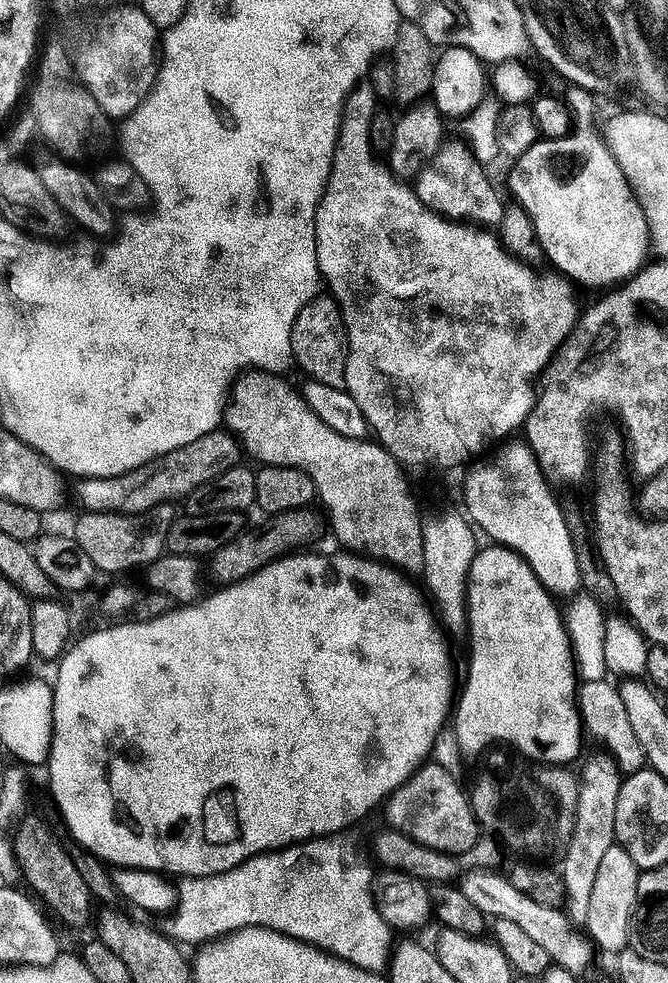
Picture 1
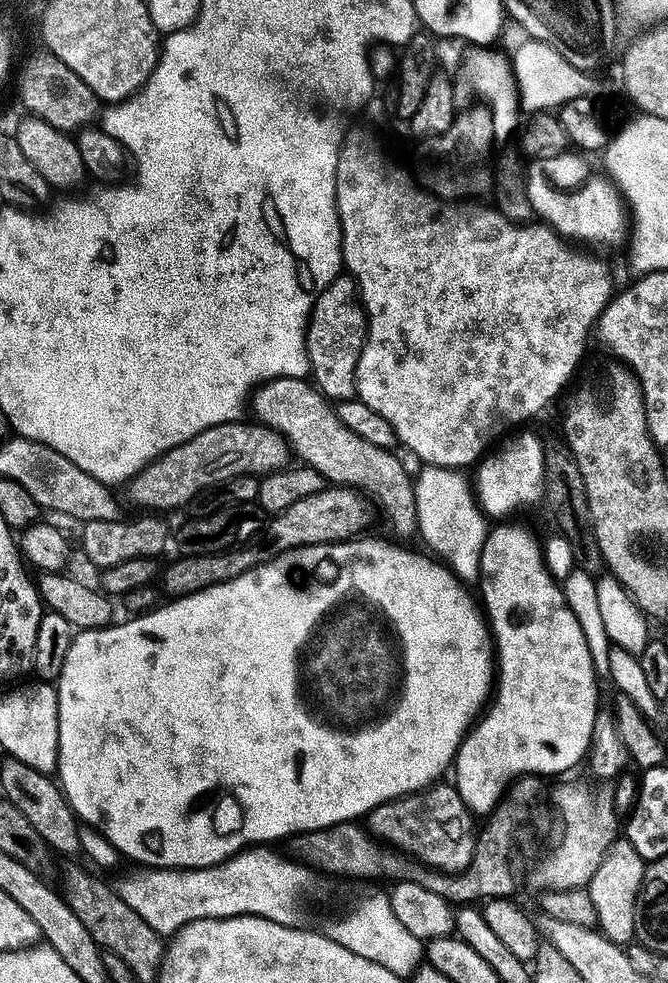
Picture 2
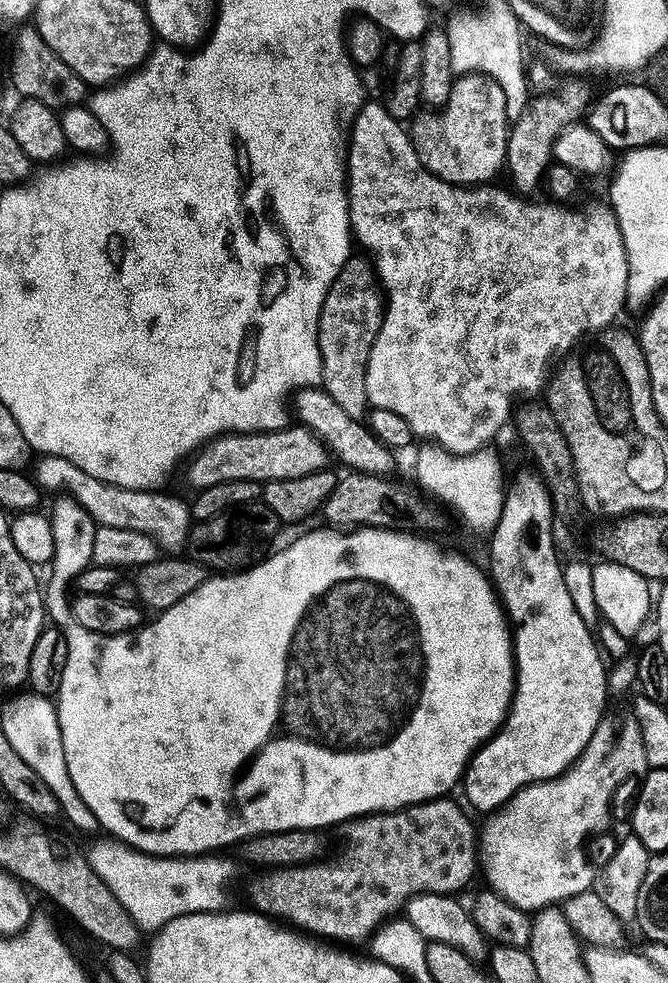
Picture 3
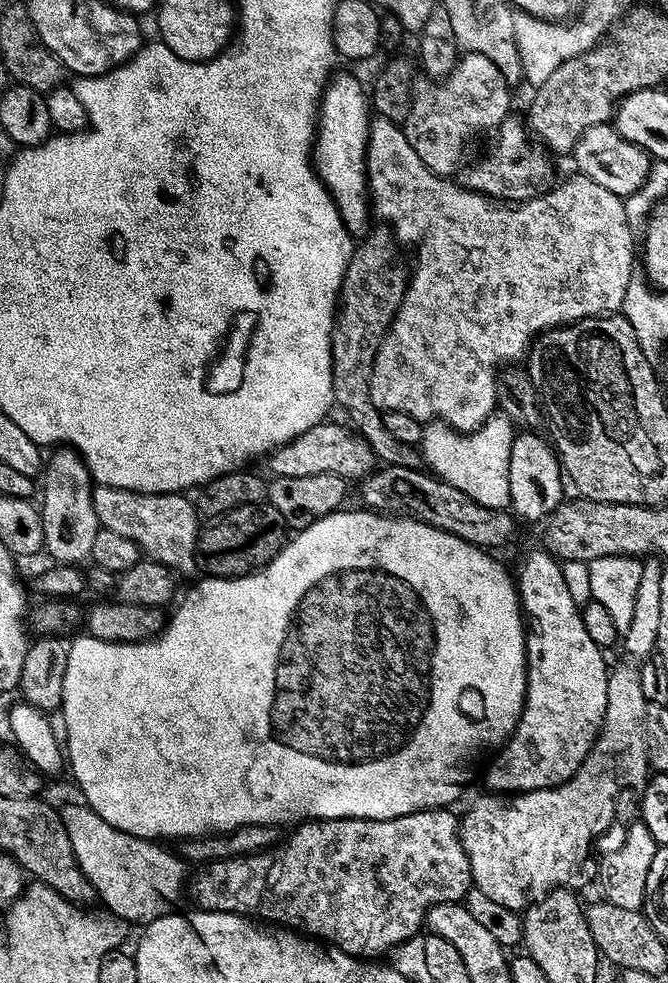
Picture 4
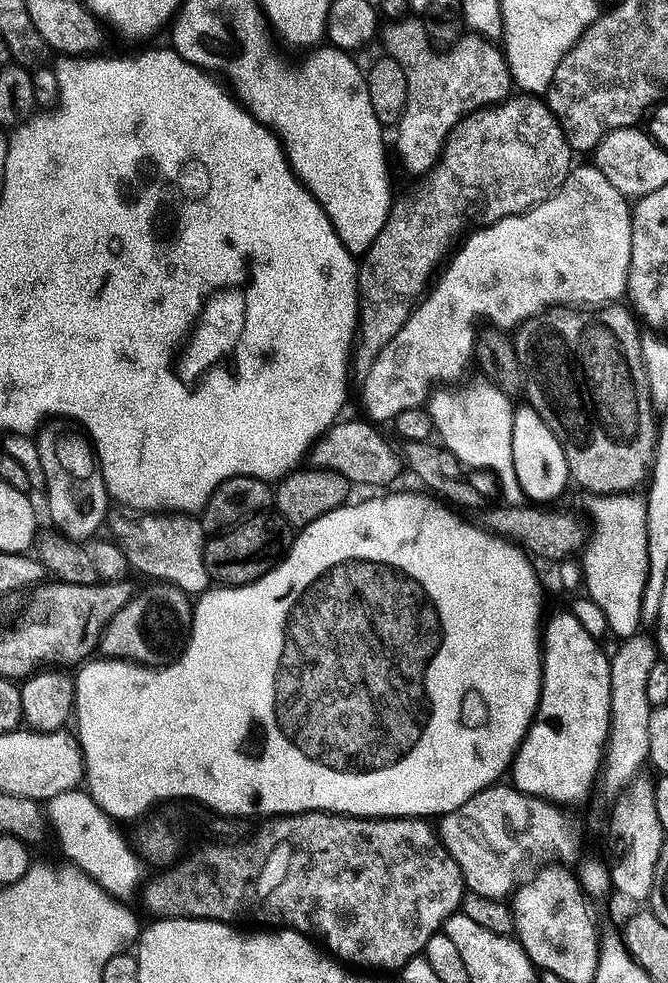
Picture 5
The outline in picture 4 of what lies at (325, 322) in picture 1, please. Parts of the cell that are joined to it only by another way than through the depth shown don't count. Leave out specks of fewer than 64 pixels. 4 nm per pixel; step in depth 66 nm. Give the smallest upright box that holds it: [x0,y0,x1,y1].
[332,226,422,469]

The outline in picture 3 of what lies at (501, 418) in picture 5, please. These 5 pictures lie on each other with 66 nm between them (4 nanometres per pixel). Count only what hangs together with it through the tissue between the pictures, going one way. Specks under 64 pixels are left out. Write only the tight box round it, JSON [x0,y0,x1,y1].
[415,446,506,537]

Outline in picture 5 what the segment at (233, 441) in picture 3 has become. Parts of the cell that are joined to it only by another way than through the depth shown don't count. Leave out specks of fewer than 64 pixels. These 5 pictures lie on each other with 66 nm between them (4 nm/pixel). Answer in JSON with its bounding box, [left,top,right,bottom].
[310,419,406,490]

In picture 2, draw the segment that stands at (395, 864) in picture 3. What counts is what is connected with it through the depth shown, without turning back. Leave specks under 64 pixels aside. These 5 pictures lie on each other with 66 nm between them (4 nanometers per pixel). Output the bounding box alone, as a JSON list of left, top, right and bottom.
[366,782,478,873]

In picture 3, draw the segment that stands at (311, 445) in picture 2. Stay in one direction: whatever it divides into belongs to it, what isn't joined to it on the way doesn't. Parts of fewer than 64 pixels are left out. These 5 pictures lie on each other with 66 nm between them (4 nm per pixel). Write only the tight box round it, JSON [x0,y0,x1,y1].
[295,387,396,477]

